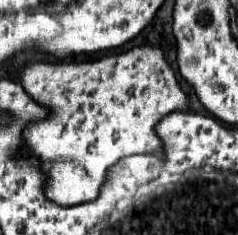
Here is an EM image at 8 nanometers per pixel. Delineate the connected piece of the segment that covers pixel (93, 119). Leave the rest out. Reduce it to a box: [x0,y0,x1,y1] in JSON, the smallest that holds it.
[20,46,188,206]

